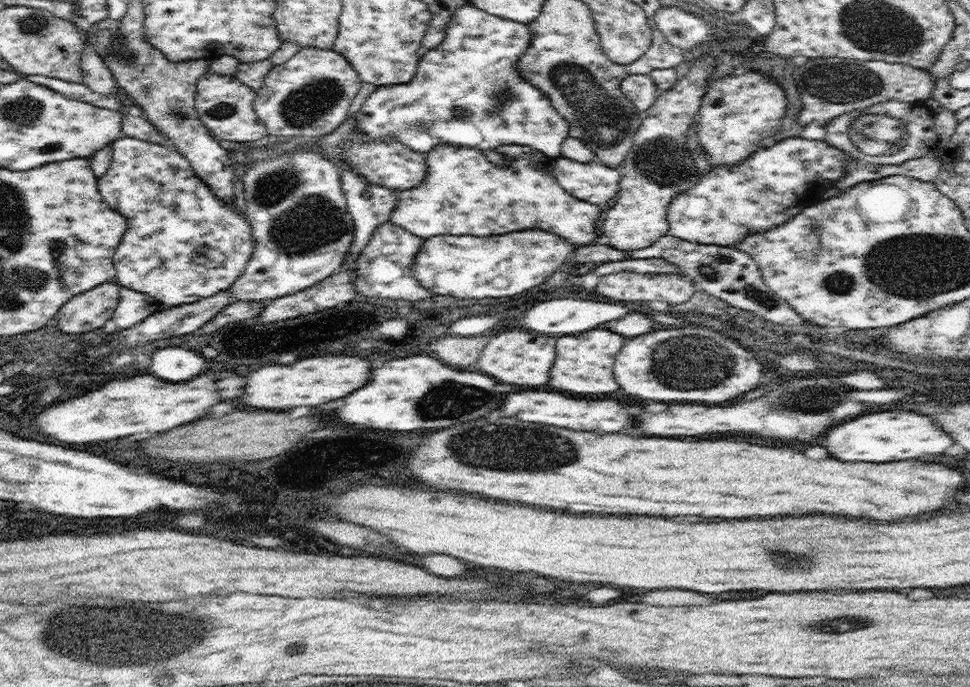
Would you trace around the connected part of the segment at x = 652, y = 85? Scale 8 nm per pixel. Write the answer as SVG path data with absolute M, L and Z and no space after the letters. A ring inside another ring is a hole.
M629 74L621 82L622 93L632 101L637 113L642 117L658 98L658 86L649 74Z

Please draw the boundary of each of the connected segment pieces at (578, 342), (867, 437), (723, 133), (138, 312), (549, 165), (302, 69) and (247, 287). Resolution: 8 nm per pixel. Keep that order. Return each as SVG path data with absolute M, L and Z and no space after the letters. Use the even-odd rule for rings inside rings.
M588 330L578 336L562 336L556 342L556 362L550 374L550 386L562 394L608 394L616 392L618 384L612 374L614 356L624 346L624 338L610 330Z
M894 410L894 412L864 414L840 426L834 426L824 434L820 446L824 446L832 458L844 462L858 462L858 458L862 462L892 462L920 458L924 454L940 454L948 446L952 446L952 438L942 430L938 430L928 416Z
M747 70L743 74L729 75L720 80L710 82L708 91L702 97L702 105L696 115L696 136L700 140L700 146L706 152L708 164L718 167L720 165L734 166L746 160L748 156L760 149L760 142L768 136L773 136L782 127L782 121L786 118L785 113L788 99L782 87L773 81L770 76L756 71Z
M121 286L120 300L111 319L118 330L125 329L141 323L151 314L160 311L161 305L153 296Z
M438 144L425 154L427 172L422 184L398 191L398 204L390 221L423 239L436 235L492 236L536 227L554 232L572 244L588 244L598 238L595 227L601 208L570 195L560 186L553 173L556 158L529 146L520 148L518 144L504 144L498 152L508 158L506 167L488 162L489 158L478 148Z
M304 48L285 63L273 65L264 84L255 91L255 114L267 128L268 136L325 136L349 117L348 108L361 86L362 81L357 72L339 52L334 49Z
M312 149L285 150L276 158L263 161L253 161L250 157L239 161L246 164L242 177L246 200L244 216L252 226L254 251L246 269L229 288L233 301L260 302L291 295L319 283L340 268L354 239L354 222L346 208L337 163Z

